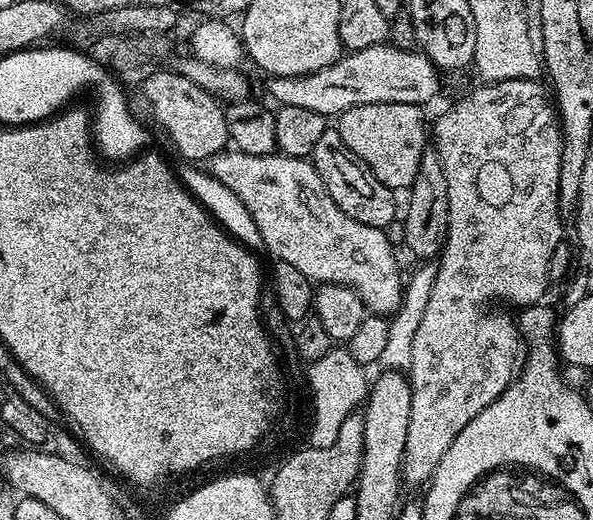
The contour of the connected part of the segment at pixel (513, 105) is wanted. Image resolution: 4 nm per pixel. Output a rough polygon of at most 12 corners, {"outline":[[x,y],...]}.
{"outline":[[542,84],[436,119],[450,221],[414,333],[402,479],[517,374],[565,238]]}

